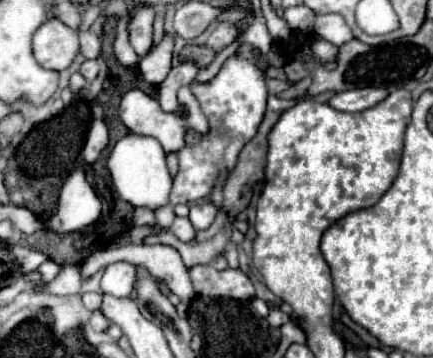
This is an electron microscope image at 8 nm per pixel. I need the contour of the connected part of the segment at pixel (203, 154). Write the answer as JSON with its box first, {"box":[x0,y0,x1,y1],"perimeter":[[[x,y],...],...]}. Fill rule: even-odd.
{"box":[170,43,266,205],"perimeter":[[[242,43],[234,55],[230,55],[220,67],[218,75],[206,83],[190,83],[192,95],[198,99],[204,115],[208,117],[210,129],[208,133],[198,133],[188,129],[186,147],[178,151],[178,173],[174,177],[174,187],[170,193],[170,205],[198,201],[210,197],[212,187],[218,175],[226,169],[228,173],[234,169],[236,157],[240,149],[256,135],[262,115],[266,111],[266,79],[262,69],[258,67],[256,49],[248,43]]]}

